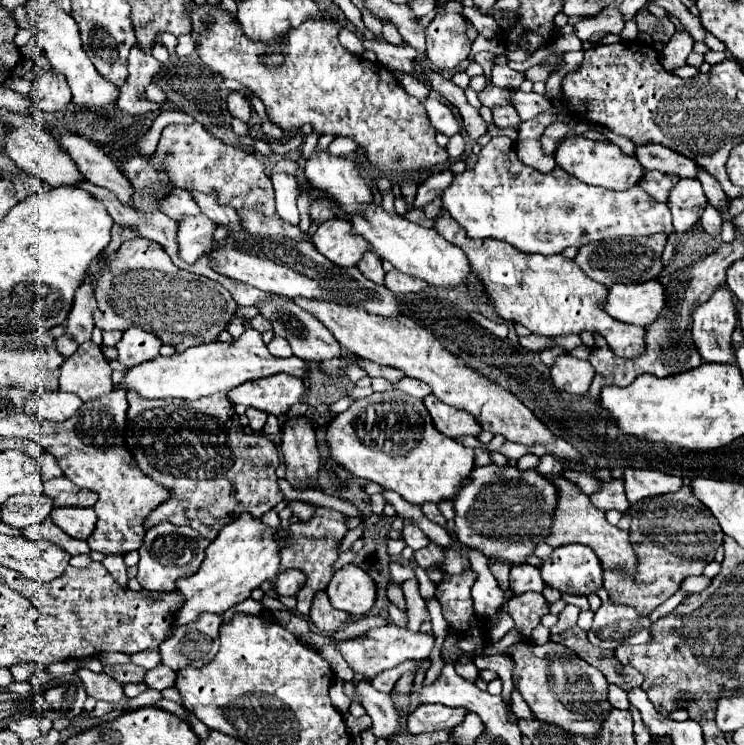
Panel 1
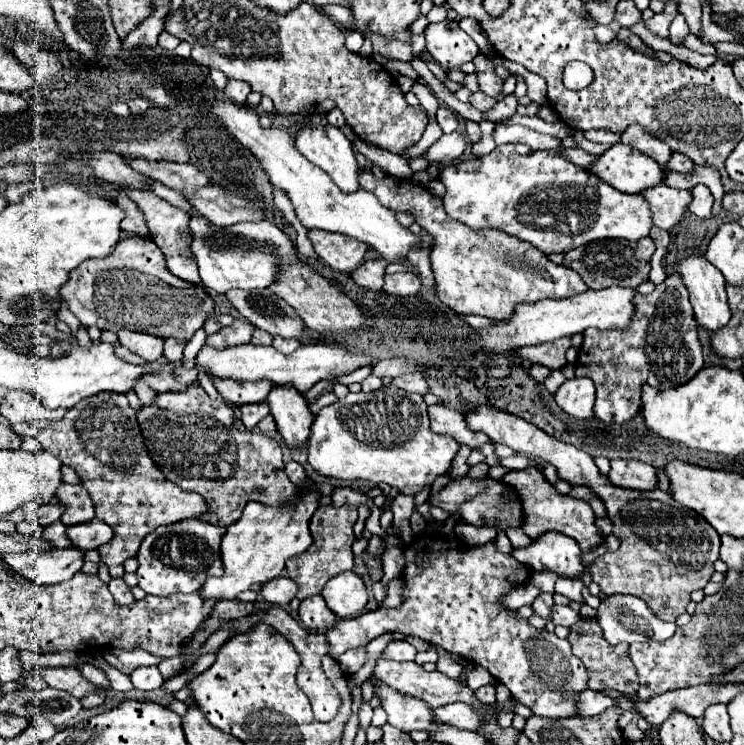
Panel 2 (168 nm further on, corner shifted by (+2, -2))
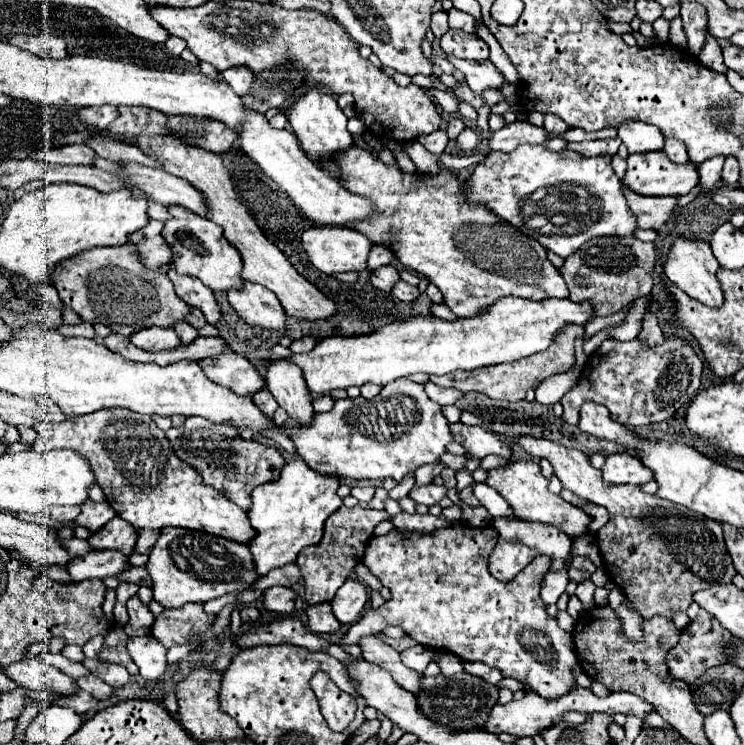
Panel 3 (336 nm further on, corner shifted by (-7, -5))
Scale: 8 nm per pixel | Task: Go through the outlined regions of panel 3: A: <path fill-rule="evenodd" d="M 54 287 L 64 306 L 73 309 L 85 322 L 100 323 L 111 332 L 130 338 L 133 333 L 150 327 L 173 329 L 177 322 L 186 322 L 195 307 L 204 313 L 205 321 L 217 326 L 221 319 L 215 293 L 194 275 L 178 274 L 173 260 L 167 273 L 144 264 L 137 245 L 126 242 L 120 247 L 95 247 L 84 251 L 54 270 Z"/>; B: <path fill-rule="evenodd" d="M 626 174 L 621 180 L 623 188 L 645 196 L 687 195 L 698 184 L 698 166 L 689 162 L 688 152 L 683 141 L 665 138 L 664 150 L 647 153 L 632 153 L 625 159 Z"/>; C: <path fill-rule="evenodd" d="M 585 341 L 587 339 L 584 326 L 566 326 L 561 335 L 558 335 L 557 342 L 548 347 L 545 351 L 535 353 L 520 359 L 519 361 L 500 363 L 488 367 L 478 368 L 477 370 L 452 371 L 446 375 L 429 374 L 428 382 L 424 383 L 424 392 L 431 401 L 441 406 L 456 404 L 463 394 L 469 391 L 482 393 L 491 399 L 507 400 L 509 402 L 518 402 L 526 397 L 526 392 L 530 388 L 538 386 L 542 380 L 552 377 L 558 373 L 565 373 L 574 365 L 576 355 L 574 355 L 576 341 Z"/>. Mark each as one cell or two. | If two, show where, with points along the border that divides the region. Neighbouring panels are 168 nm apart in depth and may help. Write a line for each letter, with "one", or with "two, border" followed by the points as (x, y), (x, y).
A: two, border (167, 273), (173, 290), (192, 307)
B: two, border (663, 150), (666, 156), (677, 164), (689, 162)
C: two, border (430, 381), (442, 386), (458, 388), (463, 393)

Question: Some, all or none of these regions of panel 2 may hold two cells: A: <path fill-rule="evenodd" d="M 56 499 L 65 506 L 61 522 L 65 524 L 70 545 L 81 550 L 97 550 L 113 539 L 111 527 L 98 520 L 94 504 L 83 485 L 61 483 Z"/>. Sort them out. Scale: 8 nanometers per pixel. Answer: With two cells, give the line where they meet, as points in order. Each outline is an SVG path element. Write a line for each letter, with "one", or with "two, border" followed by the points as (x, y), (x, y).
A: two, border (96, 517), (82, 523), (68, 527)

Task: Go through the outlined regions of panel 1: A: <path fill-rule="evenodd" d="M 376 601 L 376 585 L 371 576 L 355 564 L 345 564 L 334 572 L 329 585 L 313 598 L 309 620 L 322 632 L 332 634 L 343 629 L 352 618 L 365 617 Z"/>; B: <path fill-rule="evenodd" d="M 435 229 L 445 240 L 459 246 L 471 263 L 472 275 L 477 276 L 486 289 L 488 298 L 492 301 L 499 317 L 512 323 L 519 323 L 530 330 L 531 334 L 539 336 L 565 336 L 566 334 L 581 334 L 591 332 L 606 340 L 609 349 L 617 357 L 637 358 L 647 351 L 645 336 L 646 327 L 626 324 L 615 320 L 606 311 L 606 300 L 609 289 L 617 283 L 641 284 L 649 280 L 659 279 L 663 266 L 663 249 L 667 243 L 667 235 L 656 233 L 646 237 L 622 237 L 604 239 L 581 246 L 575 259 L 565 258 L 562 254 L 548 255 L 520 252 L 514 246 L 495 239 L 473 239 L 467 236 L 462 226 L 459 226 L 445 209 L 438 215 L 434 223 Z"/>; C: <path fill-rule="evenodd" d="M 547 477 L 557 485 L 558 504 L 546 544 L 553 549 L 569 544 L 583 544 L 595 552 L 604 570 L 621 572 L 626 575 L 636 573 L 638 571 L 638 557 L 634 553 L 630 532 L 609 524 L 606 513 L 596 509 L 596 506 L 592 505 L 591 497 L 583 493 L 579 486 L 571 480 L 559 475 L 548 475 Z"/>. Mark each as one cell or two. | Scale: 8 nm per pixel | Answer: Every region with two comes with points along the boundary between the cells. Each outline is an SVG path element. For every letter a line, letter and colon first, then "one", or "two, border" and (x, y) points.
A: two, border (324, 590), (333, 606), (346, 611), (353, 617)
B: two, border (574, 260), (589, 276), (602, 283), (608, 289)
C: one

